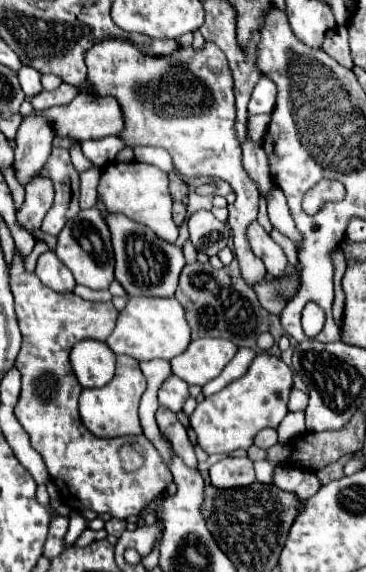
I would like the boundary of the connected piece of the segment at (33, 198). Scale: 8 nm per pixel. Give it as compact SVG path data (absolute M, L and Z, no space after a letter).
M34 179L26 185L26 199L20 209L16 209L16 221L28 233L36 233L42 225L44 213L50 209L54 201L54 187L50 179Z

